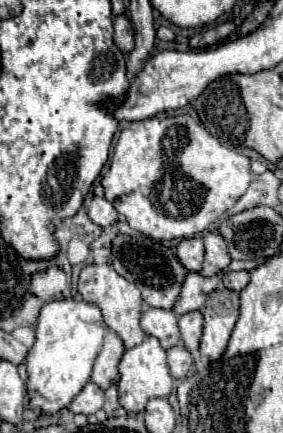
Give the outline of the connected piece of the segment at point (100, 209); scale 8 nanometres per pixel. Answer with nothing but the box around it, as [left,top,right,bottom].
[89,196,117,228]

